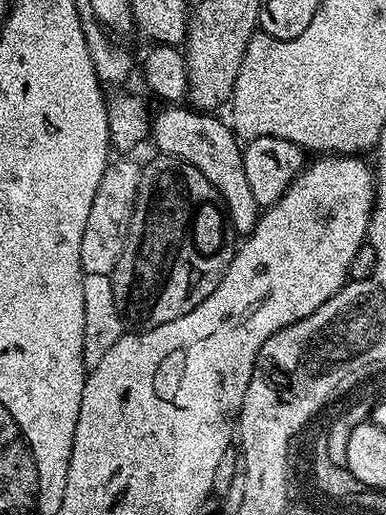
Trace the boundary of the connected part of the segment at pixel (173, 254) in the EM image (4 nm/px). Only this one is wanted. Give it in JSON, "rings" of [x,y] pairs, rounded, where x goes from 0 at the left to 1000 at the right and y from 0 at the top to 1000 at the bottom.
{"rings":[[[404,299],[404,305],[383,320],[376,317],[363,328],[363,351],[352,371],[352,406],[332,441],[332,460],[321,472],[316,493],[306,501],[306,517],[295,517],[288,532],[290,553],[295,555],[295,586],[324,623],[363,641],[420,633],[420,625],[451,625],[451,617],[472,617],[472,610],[492,610],[492,602],[503,602],[503,594],[513,594],[513,586],[544,579],[544,571],[554,571],[554,555],[565,555],[565,548],[575,548],[580,526],[591,522],[596,489],[593,483],[580,483],[580,443],[585,450],[585,419],[565,402],[560,371],[552,369],[544,353],[513,328],[472,315],[459,303],[427,303],[422,299]]]}

